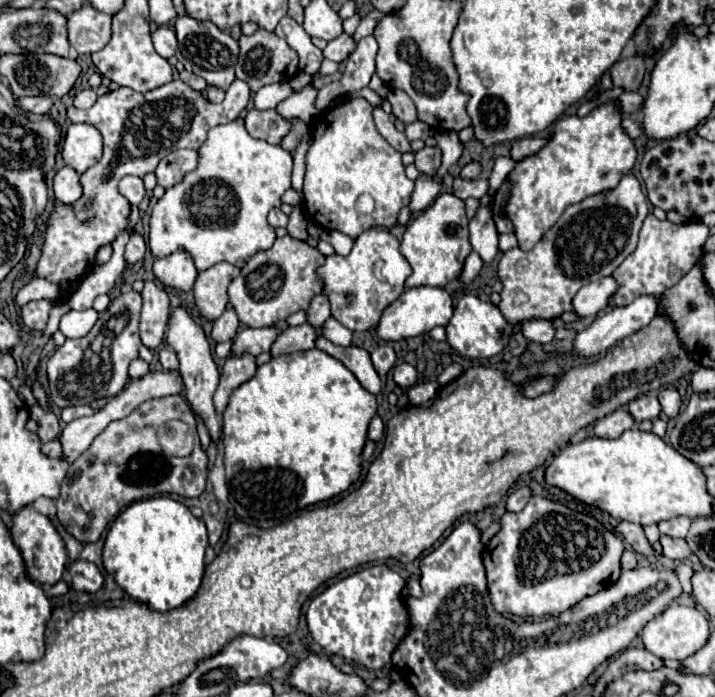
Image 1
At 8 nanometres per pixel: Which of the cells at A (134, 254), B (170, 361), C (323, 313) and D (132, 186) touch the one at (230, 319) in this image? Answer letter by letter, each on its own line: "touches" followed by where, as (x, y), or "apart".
A: apart
B: apart
C: apart
D: apart

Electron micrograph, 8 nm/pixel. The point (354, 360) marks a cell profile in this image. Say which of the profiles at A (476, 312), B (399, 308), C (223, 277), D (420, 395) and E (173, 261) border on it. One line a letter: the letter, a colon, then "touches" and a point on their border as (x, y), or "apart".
A: apart
B: apart
C: apart
D: apart
E: apart

